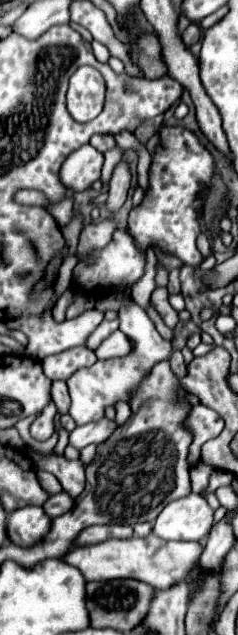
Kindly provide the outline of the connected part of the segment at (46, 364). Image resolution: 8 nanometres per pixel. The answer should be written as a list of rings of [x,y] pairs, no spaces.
[[[76,346],[76,348],[68,348],[60,354],[46,356],[42,360],[42,368],[50,380],[68,380],[78,368],[90,366],[96,360],[98,358],[96,358],[94,350],[90,350],[86,346]]]

